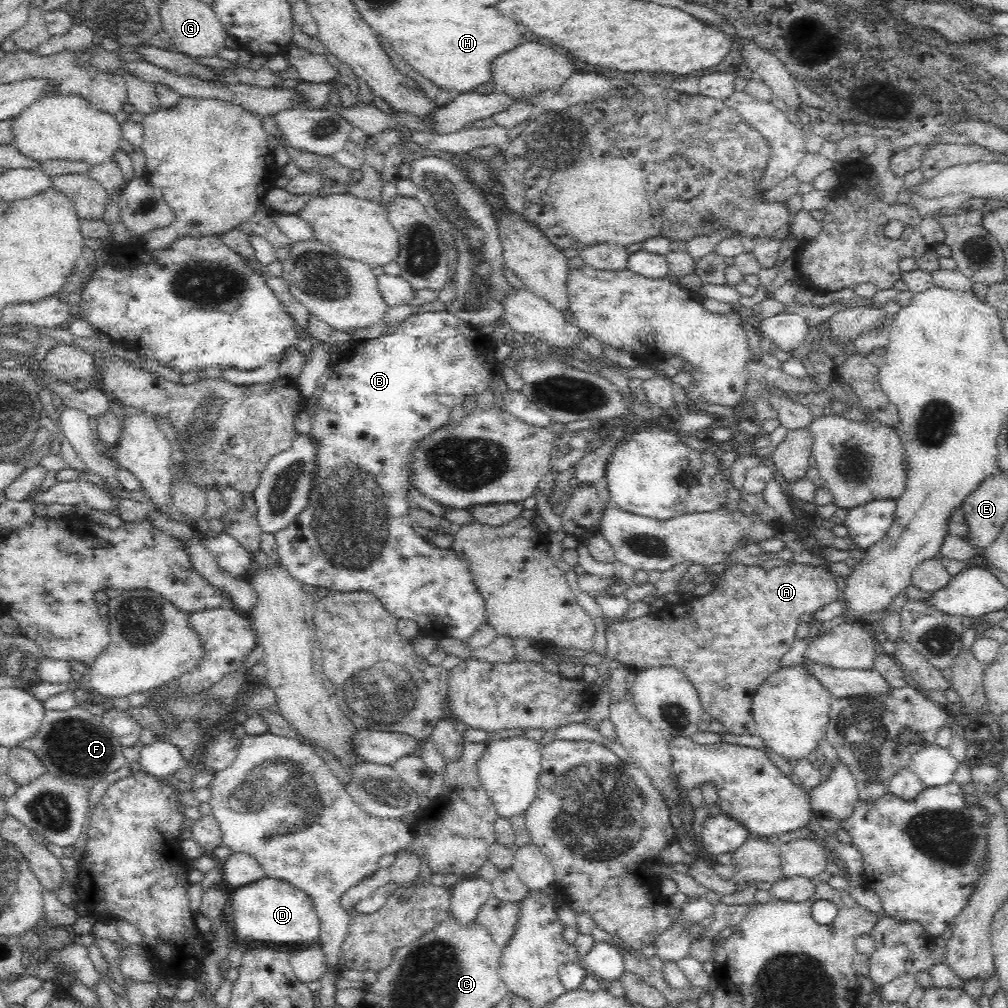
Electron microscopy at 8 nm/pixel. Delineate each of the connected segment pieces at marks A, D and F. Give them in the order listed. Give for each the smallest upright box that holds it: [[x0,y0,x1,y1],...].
[[605,564,840,736],[231,876,320,944],[18,705,127,790]]

